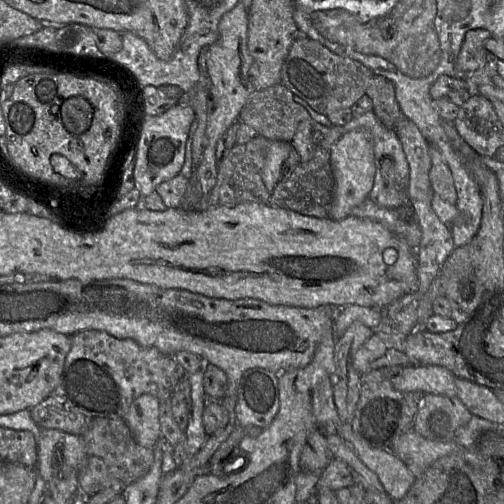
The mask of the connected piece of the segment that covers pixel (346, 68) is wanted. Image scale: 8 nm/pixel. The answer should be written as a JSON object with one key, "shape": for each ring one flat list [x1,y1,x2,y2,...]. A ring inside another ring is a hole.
{"shape":[[296,38,282,66,281,83,316,112,328,116,336,110,351,108,365,95,373,74,361,62,334,54,316,40]]}

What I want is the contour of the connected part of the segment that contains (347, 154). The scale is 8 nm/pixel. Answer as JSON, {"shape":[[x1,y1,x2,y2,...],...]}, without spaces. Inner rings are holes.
{"shape":[[363,129,346,132,332,146,330,155,335,180,330,218,341,220,350,216,351,210,370,195,376,173,372,136]]}

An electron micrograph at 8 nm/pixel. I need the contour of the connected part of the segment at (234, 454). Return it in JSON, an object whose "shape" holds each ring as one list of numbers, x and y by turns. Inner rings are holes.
{"shape":[[236,423,233,432,215,451,209,462,210,474,226,476,236,472,244,465,245,453,241,449,241,442,245,437,256,437,263,431,256,426,240,426]]}

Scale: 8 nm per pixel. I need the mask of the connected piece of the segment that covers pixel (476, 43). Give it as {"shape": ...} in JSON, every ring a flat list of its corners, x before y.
{"shape":[[486,29,470,30,465,34,454,65,453,77,466,80,489,63,489,54,484,44,490,37]]}

